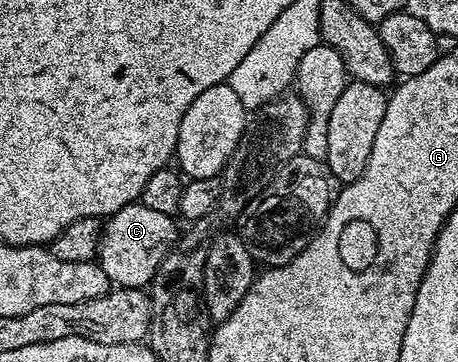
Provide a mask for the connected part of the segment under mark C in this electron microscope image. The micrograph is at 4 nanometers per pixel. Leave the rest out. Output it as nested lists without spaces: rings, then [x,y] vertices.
[[[142,201],[133,202],[110,215],[101,230],[97,255],[108,283],[119,288],[146,287],[177,241],[175,221],[170,214],[145,208]]]

